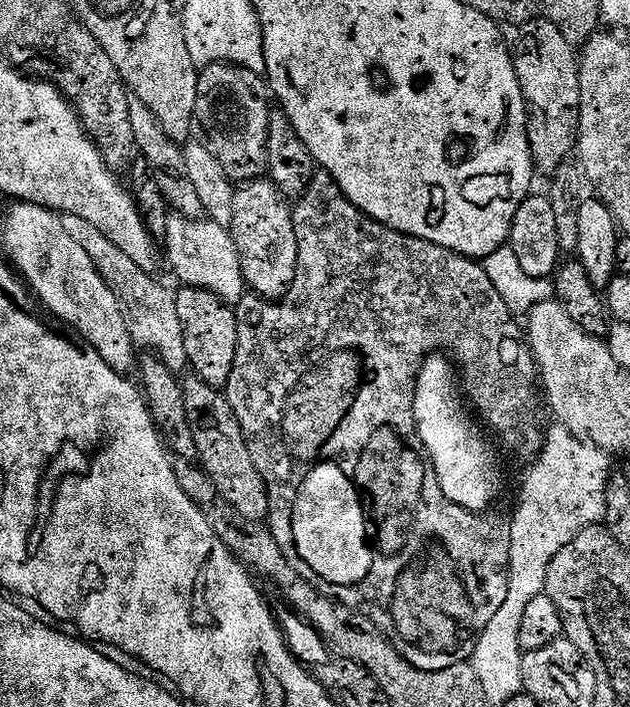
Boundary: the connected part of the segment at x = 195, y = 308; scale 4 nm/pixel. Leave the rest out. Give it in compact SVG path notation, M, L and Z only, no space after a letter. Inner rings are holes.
M184 286L176 292L180 317L184 323L184 339L188 345L191 363L204 371L208 380L224 380L233 375L236 355L240 349L242 324L236 321L236 312L224 296L209 288Z

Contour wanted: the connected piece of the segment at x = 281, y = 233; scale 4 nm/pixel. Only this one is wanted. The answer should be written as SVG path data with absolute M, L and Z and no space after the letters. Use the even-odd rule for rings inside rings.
M261 178L241 187L234 196L231 213L236 218L235 235L242 253L245 281L263 299L280 300L293 287L296 274L301 271L300 237L294 208L287 204L279 188L269 179Z

